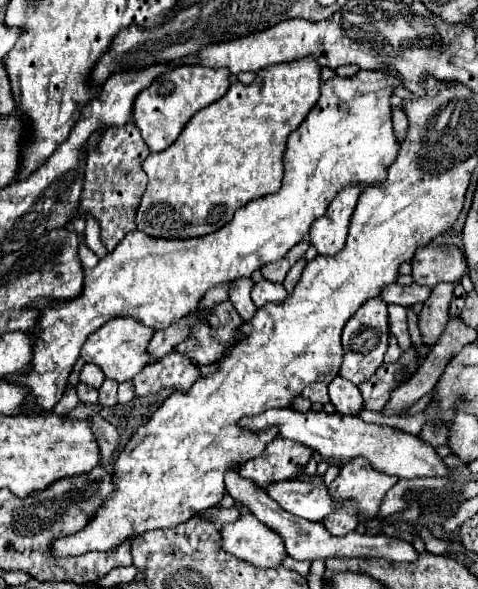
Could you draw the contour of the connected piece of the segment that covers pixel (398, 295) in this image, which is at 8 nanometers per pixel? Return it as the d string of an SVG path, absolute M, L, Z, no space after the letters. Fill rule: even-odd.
M390 284L390 288L384 288L380 298L388 304L400 304L400 306L412 306L416 302L424 302L430 296L430 288L420 286L420 284L410 284L410 286L398 286Z

